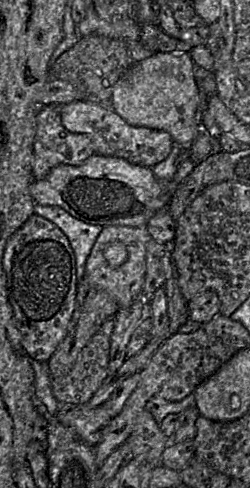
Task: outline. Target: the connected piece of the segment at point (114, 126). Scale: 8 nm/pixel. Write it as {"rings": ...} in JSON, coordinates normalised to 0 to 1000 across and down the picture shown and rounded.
{"rings":[[[316,205],[252,215],[244,248],[280,270],[356,277],[376,293],[380,316],[488,324],[556,340],[608,344],[644,334],[676,320],[696,299],[696,289],[668,270],[528,258],[448,221],[368,209]]]}

